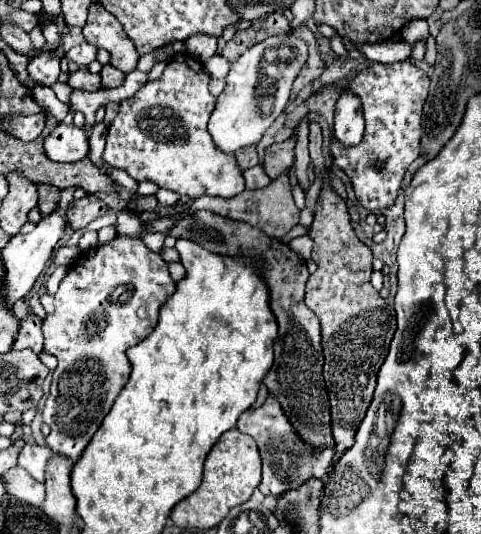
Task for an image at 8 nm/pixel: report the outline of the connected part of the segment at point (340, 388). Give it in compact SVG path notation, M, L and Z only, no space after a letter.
M324 185L322 195L320 195L320 199L318 199L318 203L316 203L316 215L314 215L314 223L312 223L308 235L310 235L312 241L314 241L314 247L312 247L312 261L318 265L318 269L308 277L308 283L306 283L306 305L318 315L318 319L320 319L320 323L322 323L322 347L324 347L324 373L322 373L322 375L324 375L324 383L326 383L328 399L330 399L332 437L334 437L334 459L332 459L332 467L334 467L334 463L342 457L342 453L354 445L354 435L356 435L356 431L358 431L358 425L362 423L362 419L364 419L364 415L366 415L366 411L368 411L368 405L370 405L370 401L372 401L372 393L374 393L374 387L376 387L376 373L378 373L380 365L384 363L384 359L386 359L386 355L388 355L390 341L392 341L392 337L394 337L396 313L394 313L394 305L392 305L390 301L382 299L380 293L372 287L372 283L370 283L370 275L372 275L372 251L370 251L368 245L364 245L364 243L356 237L356 233L354 233L354 229L352 229L352 225L350 225L350 215L348 215L348 211L346 211L346 203L344 203L328 185Z

